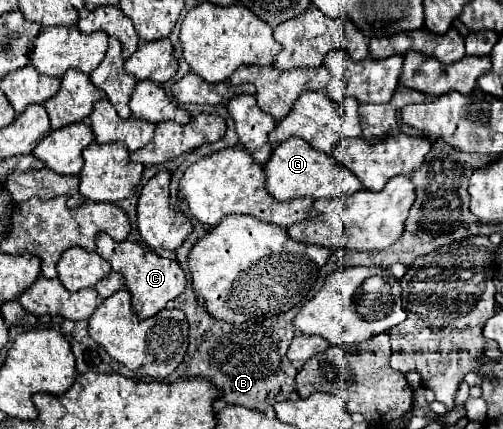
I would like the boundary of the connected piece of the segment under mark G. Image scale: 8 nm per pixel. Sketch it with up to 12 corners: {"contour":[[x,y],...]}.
{"contour":[[302,138],[264,166],[276,200],[342,198],[362,182]]}

